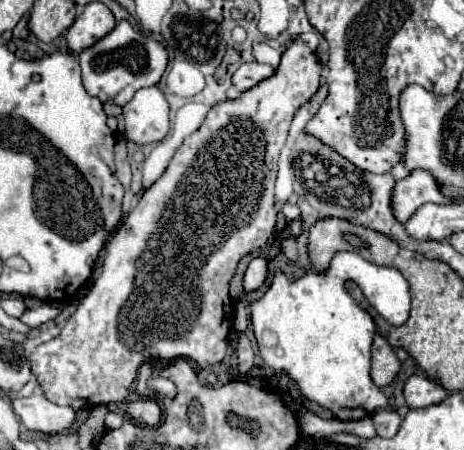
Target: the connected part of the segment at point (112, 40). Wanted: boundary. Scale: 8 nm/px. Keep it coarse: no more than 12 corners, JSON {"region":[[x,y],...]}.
{"region":[[122,20],[80,54],[82,82],[124,106],[162,78],[162,44]]}

